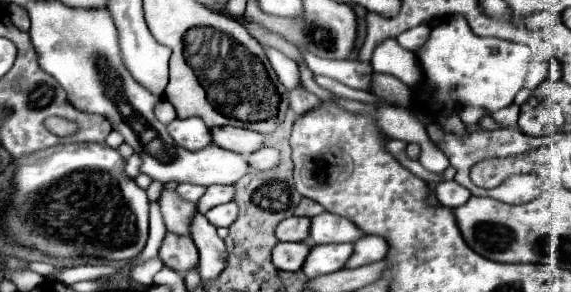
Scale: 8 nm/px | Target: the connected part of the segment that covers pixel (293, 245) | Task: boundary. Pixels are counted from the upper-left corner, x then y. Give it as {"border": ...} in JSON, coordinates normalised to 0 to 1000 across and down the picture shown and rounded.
{"border":[[[489,829],[475,863],[475,897],[485,925],[517,932],[527,918],[541,849],[545,842],[534,829]]]}

